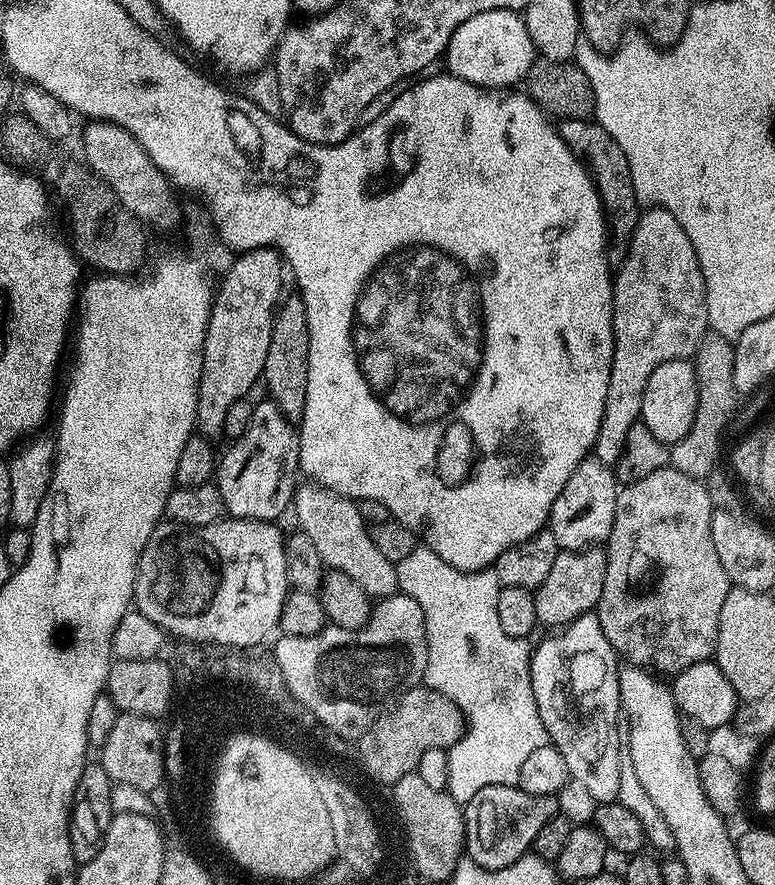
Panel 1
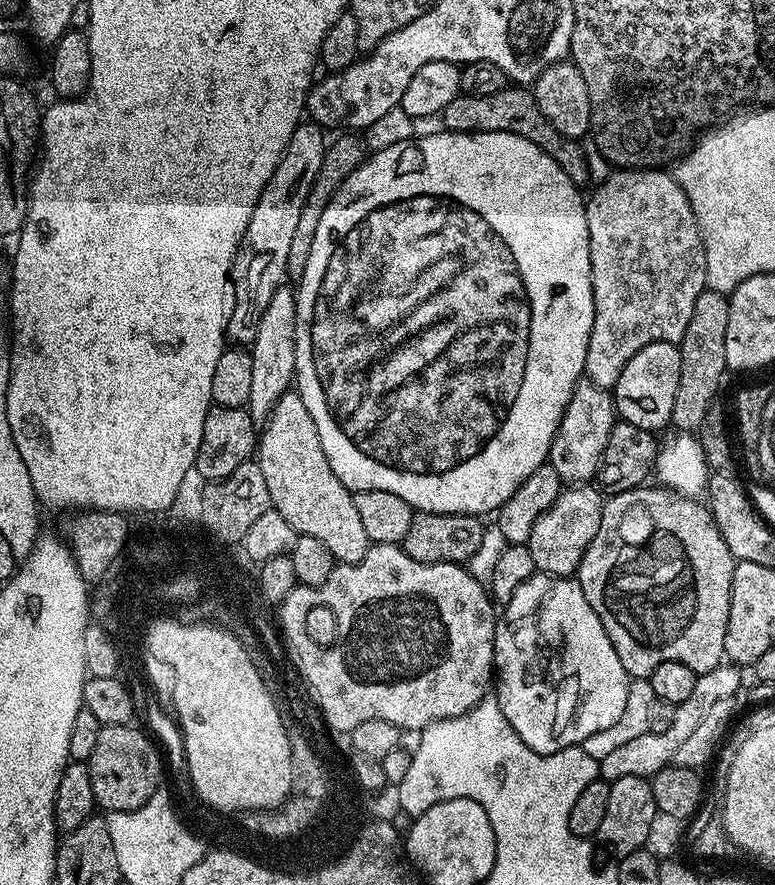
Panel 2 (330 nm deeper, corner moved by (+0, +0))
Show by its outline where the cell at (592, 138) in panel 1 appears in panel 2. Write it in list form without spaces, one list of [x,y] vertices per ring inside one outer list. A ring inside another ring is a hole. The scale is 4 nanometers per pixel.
[[[509,86],[498,90],[498,94],[490,94],[489,96],[465,96],[461,94],[451,100],[438,113],[438,120],[444,123],[441,125],[449,132],[513,132],[530,142],[534,142],[534,146],[538,146],[546,154],[550,154],[554,158],[554,162],[558,162],[558,166],[562,166],[562,170],[566,174],[566,178],[570,178],[570,182],[574,182],[577,186],[584,186],[588,180],[588,156],[584,153],[583,143],[580,140],[571,140],[558,134],[558,130],[554,130],[554,126],[550,126],[550,122],[542,114],[542,110],[538,110],[538,102],[527,87]]]

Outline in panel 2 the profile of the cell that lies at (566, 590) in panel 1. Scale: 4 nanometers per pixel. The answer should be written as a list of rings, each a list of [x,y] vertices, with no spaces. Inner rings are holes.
[[[591,483],[568,486],[561,491],[554,506],[543,512],[538,522],[534,522],[534,530],[530,530],[527,545],[537,572],[570,577],[579,573],[582,554],[586,554],[586,546],[590,546],[590,542],[594,542],[594,534],[598,534],[605,499],[605,493]]]

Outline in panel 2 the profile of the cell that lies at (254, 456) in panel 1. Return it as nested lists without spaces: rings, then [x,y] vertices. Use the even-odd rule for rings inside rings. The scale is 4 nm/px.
[[[281,286],[274,290],[274,298],[270,298],[262,322],[258,322],[258,334],[254,334],[250,351],[254,375],[246,407],[253,420],[264,422],[274,410],[278,398],[293,387],[296,378],[296,293],[291,287]]]

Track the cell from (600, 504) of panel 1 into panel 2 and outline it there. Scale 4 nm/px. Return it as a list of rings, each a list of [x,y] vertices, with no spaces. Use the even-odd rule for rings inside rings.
[[[587,382],[577,384],[570,394],[570,402],[564,408],[562,422],[551,440],[552,449],[548,460],[558,470],[558,478],[565,485],[575,486],[596,480],[600,468],[600,455],[610,442],[610,430],[618,423],[616,401],[613,393],[606,388],[599,388]]]

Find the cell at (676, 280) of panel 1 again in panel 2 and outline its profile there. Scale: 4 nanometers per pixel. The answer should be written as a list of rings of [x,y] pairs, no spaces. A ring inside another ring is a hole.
[[[625,168],[611,173],[586,200],[584,213],[586,226],[590,234],[590,274],[592,275],[592,289],[594,290],[594,326],[590,330],[590,342],[586,346],[586,362],[584,363],[584,376],[587,383],[606,388],[615,389],[618,374],[626,367],[626,362],[642,350],[642,346],[650,346],[650,342],[670,342],[679,345],[686,334],[686,326],[690,326],[690,314],[694,314],[694,302],[698,302],[698,294],[706,291],[708,275],[706,274],[706,254],[704,253],[704,239],[700,233],[698,222],[694,218],[694,210],[682,190],[678,186],[675,175],[671,171],[658,168]]]

